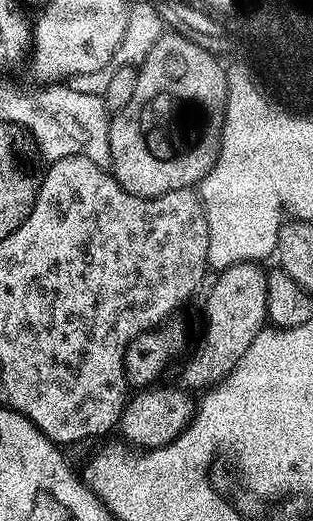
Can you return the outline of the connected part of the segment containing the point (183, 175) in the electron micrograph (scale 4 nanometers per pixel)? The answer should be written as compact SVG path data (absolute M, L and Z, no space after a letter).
M163 32L162 37L149 51L142 63L137 66L138 78L136 79L136 92L119 113L113 114L110 119L110 163L109 168L112 175L120 183L124 191L128 191L137 197L159 197L168 191L180 191L197 186L208 175L208 171L216 163L220 143L222 142L222 128L226 118L226 69L223 62L220 63L202 45L197 45L195 38L190 35L183 35L181 32Z

